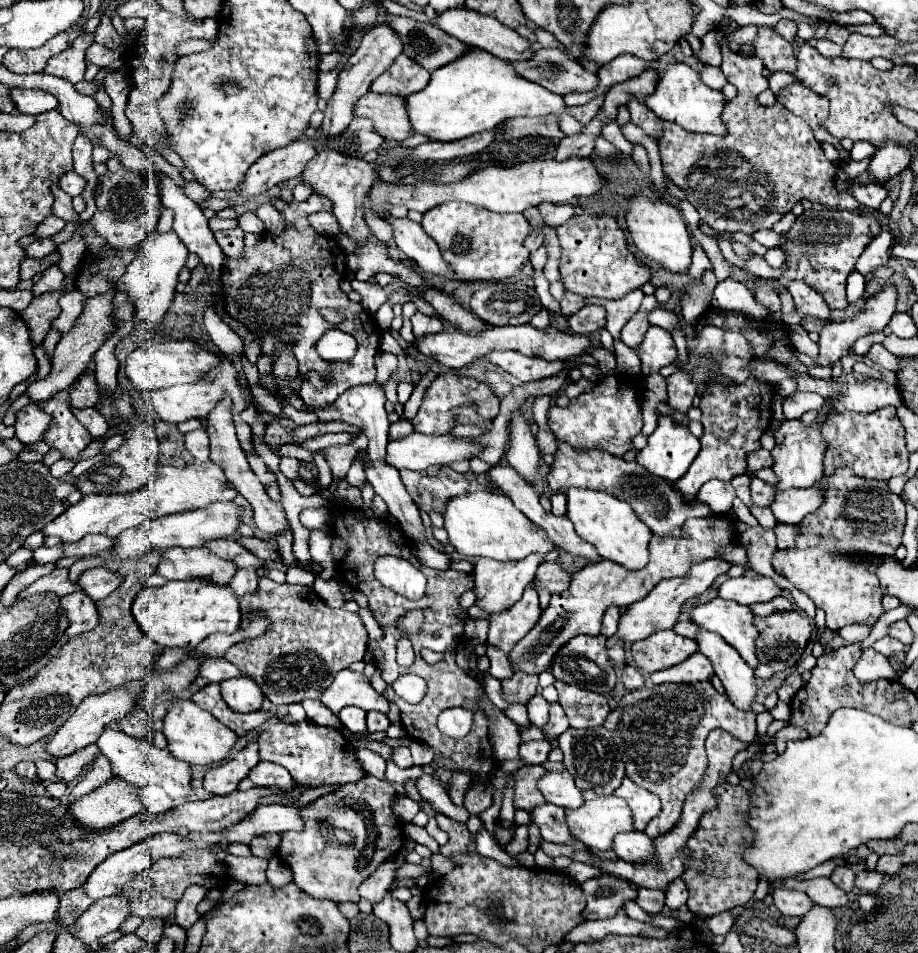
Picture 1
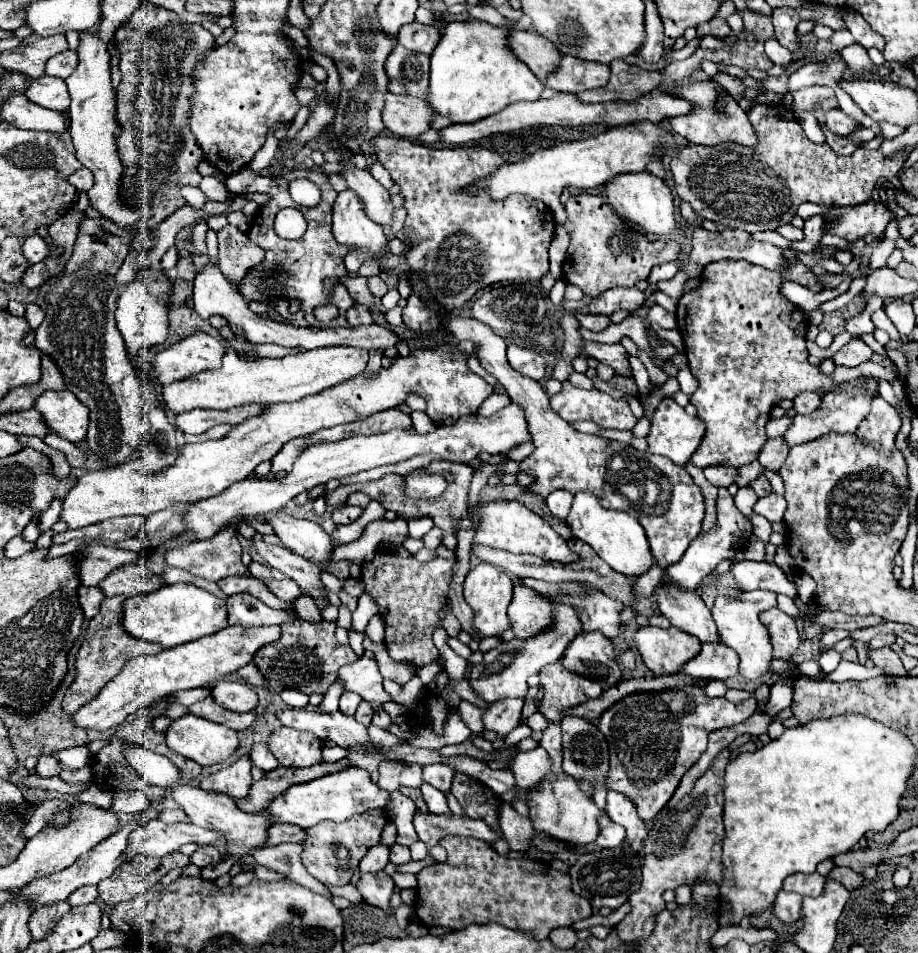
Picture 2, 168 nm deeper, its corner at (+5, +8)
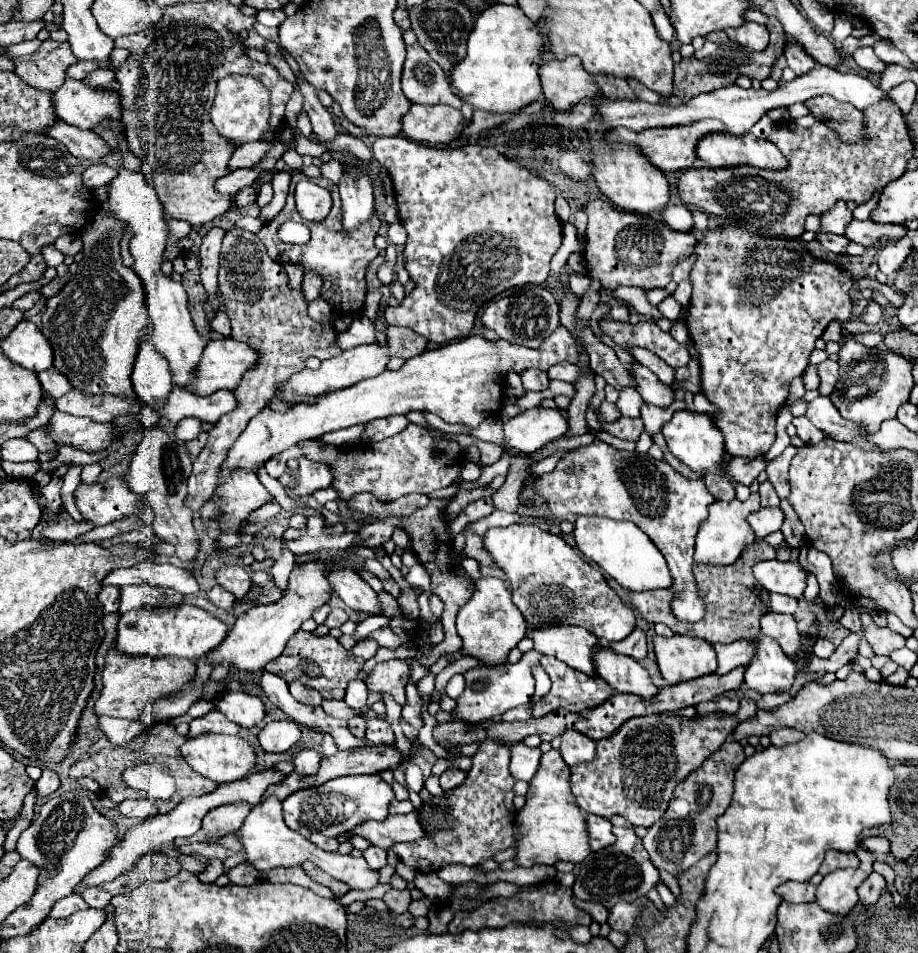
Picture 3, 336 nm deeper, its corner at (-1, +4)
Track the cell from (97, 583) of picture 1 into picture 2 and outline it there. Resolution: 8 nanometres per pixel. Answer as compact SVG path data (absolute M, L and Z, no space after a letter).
M130 564L116 568L108 578L98 584L106 596L120 596L134 598L138 594L150 594L164 586L164 580L150 572L142 564Z

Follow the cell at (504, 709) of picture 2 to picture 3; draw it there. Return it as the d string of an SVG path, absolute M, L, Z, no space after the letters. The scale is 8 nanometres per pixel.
M484 740L472 758L472 768L468 770L464 784L446 792L444 798L434 798L420 810L420 820L430 836L418 842L400 842L392 846L396 856L418 872L434 872L444 864L476 866L506 850L514 842L512 828L516 818L512 806L514 780L508 764L510 744Z

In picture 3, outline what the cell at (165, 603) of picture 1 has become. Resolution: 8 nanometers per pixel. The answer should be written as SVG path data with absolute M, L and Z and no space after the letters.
M180 604L168 608L138 608L120 614L116 646L120 648L120 652L126 654L146 654L152 658L180 656L180 658L196 660L204 656L204 652L216 648L216 644L220 644L226 634L228 634L228 626L222 620L192 604Z

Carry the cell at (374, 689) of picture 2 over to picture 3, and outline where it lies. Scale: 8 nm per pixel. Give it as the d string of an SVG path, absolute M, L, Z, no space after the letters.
M388 660L388 662L378 662L364 682L370 692L390 694L400 706L404 706L406 704L404 686L408 678L410 678L410 668L404 660Z

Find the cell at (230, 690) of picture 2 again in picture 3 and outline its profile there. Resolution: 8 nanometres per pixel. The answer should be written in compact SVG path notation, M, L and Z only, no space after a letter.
M224 692L216 700L216 708L232 722L240 726L258 726L264 718L264 702L258 696L246 692Z

